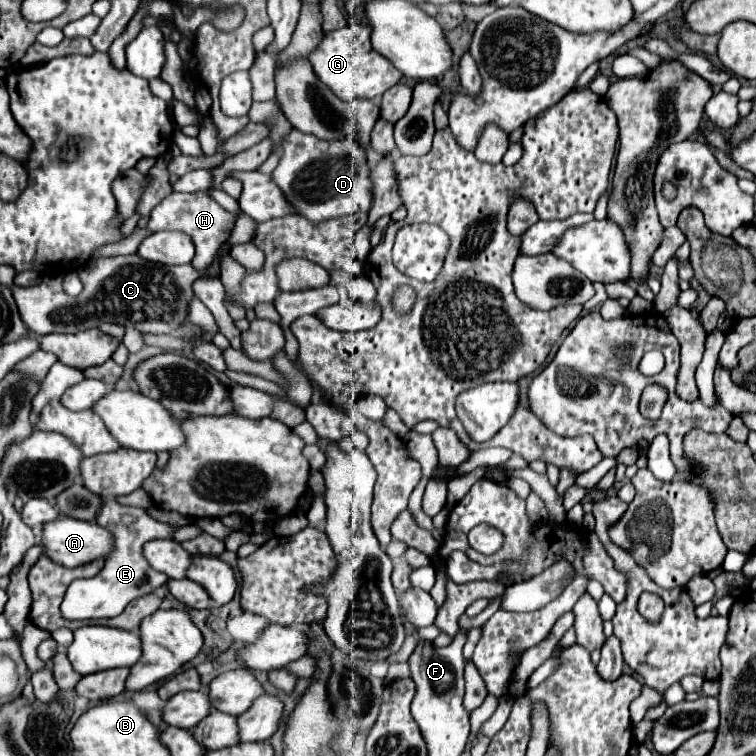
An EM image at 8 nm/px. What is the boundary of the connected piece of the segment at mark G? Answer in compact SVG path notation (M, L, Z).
M352 24L346 28L334 30L326 34L318 50L314 50L314 54L308 56L316 76L326 86L330 86L334 94L338 94L344 100L356 100L356 98L372 100L376 96L382 96L386 90L390 90L402 80L400 70L396 70L396 66L388 58L384 58L372 48L370 34L372 30L366 24Z

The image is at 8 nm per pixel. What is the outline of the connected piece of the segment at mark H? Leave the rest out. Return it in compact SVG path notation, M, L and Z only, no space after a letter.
M172 192L170 196L166 196L150 214L150 220L146 224L146 228L150 232L158 232L158 230L178 230L184 232L192 238L194 246L196 246L196 256L192 260L192 266L196 270L206 270L216 254L220 244L230 236L230 230L234 226L236 218L226 212L214 198L210 198L208 192L192 192L192 194L180 194L180 192Z

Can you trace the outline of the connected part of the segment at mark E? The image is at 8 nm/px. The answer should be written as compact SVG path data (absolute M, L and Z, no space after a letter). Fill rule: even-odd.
M104 500L102 510L98 510L96 522L104 528L108 528L116 536L116 550L94 578L86 580L74 580L64 596L64 602L60 606L62 616L66 620L92 620L92 618L112 618L124 612L124 608L150 592L154 592L158 586L168 582L168 576L162 572L156 572L146 564L146 558L142 554L144 544L148 540L154 540L158 536L168 536L172 534L174 526L162 524L154 520L144 508L134 508L134 506L122 506L116 500Z

